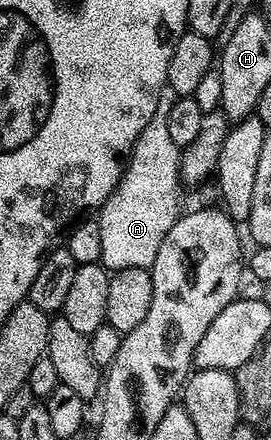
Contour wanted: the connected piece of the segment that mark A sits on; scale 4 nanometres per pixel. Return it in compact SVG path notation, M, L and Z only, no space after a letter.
M161 100L153 120L141 132L126 159L123 174L117 188L97 211L101 232L101 256L99 262L108 271L121 268L150 268L157 260L157 248L165 240L165 232L173 228L181 213L179 207L179 156L180 147L175 146L166 128L166 116L171 102Z

